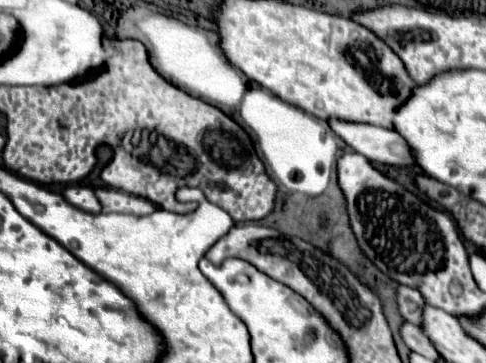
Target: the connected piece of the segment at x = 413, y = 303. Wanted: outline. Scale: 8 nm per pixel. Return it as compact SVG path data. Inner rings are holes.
M399 285L395 289L395 301L403 319L413 319L413 323L421 325L421 307L425 305L425 301L417 289Z

